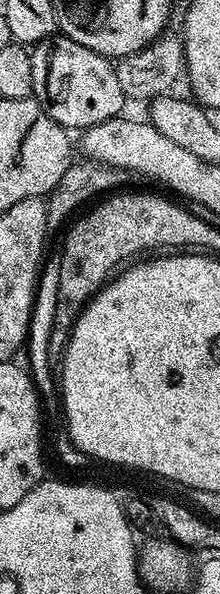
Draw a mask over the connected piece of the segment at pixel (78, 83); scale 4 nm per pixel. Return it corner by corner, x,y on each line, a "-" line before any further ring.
57,33
51,39
43,39
31,48
30,77
32,95
42,106
44,112
59,127
87,129
107,119
115,119
126,104
122,85
118,85
113,60
78,45
78,41
69,39
63,33

